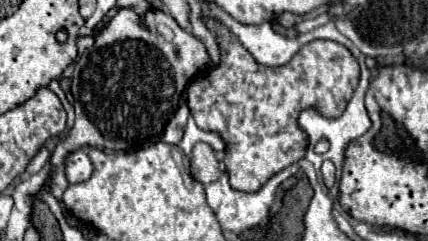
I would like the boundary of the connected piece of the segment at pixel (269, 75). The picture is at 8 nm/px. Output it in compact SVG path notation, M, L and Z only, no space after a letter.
M210 17L208 25L218 35L222 61L190 83L188 107L200 129L218 131L228 143L224 165L232 187L252 193L276 175L276 171L304 157L306 135L296 123L300 111L310 107L327 118L343 114L358 85L360 67L356 57L334 41L312 41L284 67L264 67L216 19Z

